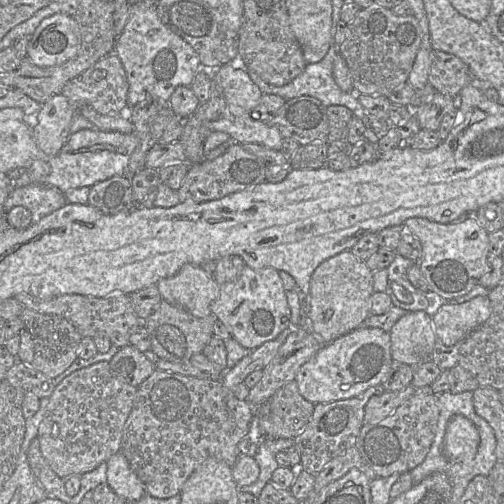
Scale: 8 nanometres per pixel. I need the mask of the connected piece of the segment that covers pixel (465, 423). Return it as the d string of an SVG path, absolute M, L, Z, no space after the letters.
M462 415L453 416L447 425L443 451L455 463L469 463L475 457L480 437L472 421Z

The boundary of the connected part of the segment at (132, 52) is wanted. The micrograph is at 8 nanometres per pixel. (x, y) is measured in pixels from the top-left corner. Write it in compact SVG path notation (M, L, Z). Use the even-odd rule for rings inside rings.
M136 2L115 43L114 53L120 58L127 76L128 107L146 97L151 97L158 105L167 105L174 90L178 86L190 87L196 73L202 69L199 56L191 45L163 24L156 4Z

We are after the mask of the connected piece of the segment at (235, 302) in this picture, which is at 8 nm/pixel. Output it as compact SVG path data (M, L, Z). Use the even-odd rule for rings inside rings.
M244 265L234 281L220 285L218 297L212 302L210 309L217 321L227 328L231 337L244 348L251 350L275 339L290 324L291 310L286 290L274 268L254 269Z

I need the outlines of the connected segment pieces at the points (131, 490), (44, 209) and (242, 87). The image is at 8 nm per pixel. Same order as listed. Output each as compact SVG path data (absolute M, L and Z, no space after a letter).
M118 452L110 457L107 464L107 484L127 503L133 503L141 499L146 493L145 487L128 460Z
M28 185L11 190L4 202L4 213L16 206L27 208L32 215L32 223L60 209L67 200L58 188L47 185Z
M239 62L229 63L214 70L213 74L215 81L222 86L225 110L217 120L210 123L210 132L225 132L237 144L257 143L273 150L281 150L283 137L279 130L268 123L252 119L251 112L258 105L263 93L253 83L242 65Z

